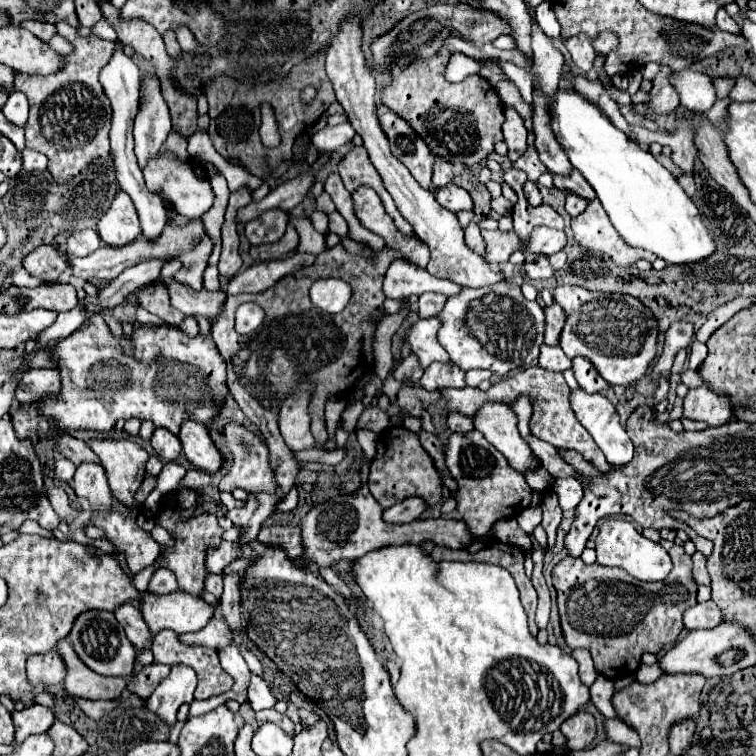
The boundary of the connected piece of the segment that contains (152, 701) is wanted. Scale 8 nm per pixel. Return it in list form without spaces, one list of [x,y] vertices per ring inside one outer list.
[[[173,665],[171,673],[147,697],[147,705],[167,725],[173,725],[177,723],[175,713],[179,705],[193,701],[195,685],[197,685],[197,673],[193,673],[189,665]]]

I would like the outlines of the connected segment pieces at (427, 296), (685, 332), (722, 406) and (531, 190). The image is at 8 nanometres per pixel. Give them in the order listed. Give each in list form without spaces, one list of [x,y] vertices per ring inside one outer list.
[[[423,293],[417,301],[417,315],[421,319],[427,319],[427,317],[435,317],[441,313],[443,309],[443,303],[445,303],[445,297],[443,295],[435,295],[435,293]]]
[[[673,323],[667,333],[663,335],[663,351],[661,351],[661,357],[653,369],[653,379],[659,381],[659,375],[665,375],[669,377],[669,369],[673,365],[673,359],[677,355],[679,349],[685,349],[689,347],[689,343],[693,341],[693,325],[691,323]]]
[[[707,385],[689,389],[683,403],[683,417],[705,421],[709,425],[727,423],[733,419],[731,397],[725,397],[723,393],[711,393]]]
[[[525,183],[525,187],[523,187],[523,191],[525,191],[525,197],[527,197],[527,201],[531,203],[531,205],[541,205],[543,201],[541,201],[541,193],[539,193],[539,189],[537,189],[537,185],[535,183]]]

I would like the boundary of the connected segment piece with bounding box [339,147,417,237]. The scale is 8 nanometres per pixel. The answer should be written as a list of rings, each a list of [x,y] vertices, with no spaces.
[[[353,147],[349,153],[343,155],[343,159],[339,161],[339,175],[345,183],[347,191],[355,191],[361,185],[369,185],[377,191],[377,195],[383,199],[383,205],[387,209],[387,213],[393,217],[397,229],[405,235],[417,237],[413,233],[413,229],[409,229],[409,223],[405,221],[405,217],[401,217],[401,213],[397,213],[397,207],[393,205],[393,199],[389,197],[389,191],[383,187],[383,181],[377,173],[377,169],[373,167],[373,163],[369,161],[369,155],[363,147]]]

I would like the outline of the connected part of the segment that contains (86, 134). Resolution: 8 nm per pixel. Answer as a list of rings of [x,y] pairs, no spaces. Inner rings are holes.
[[[57,23],[57,33],[63,35],[71,45],[73,53],[63,55],[63,69],[53,75],[15,75],[15,89],[23,91],[29,99],[29,121],[25,125],[27,147],[49,157],[49,173],[57,185],[65,185],[79,173],[87,171],[89,165],[109,155],[109,123],[111,105],[99,85],[99,71],[107,65],[115,43],[103,41],[95,35],[79,37],[77,29],[67,23]],[[95,83],[95,93],[85,85]]]

